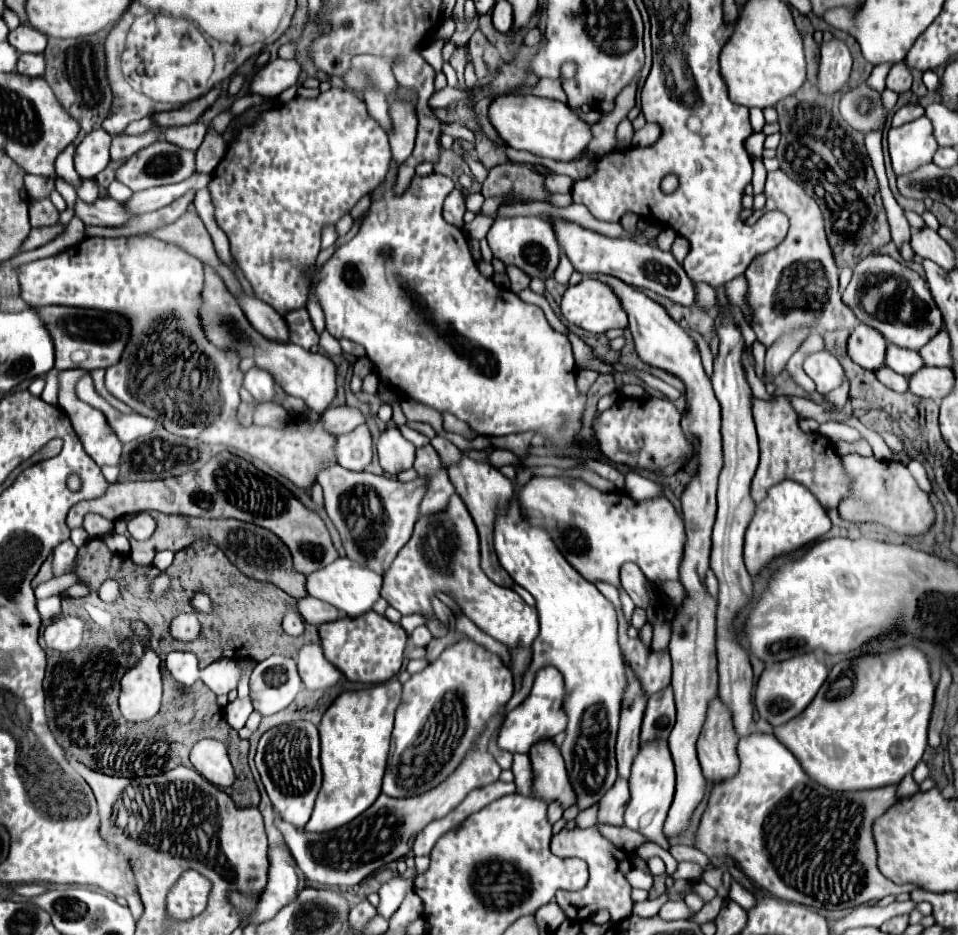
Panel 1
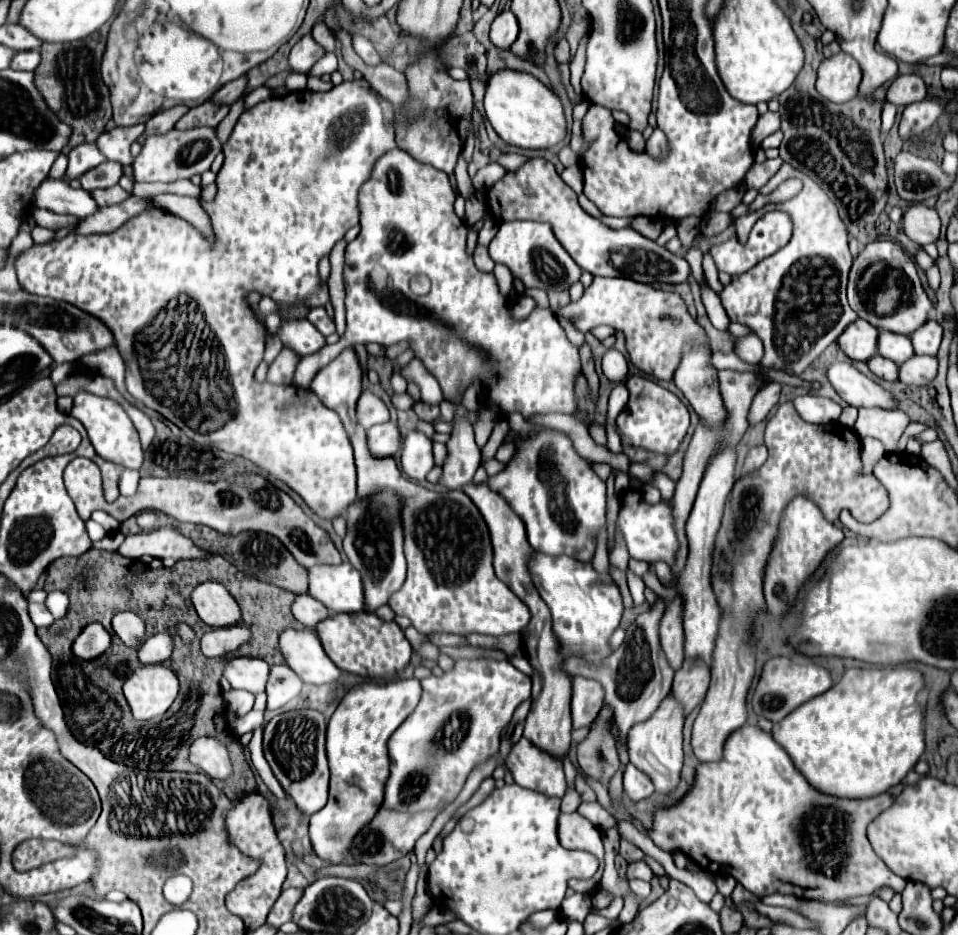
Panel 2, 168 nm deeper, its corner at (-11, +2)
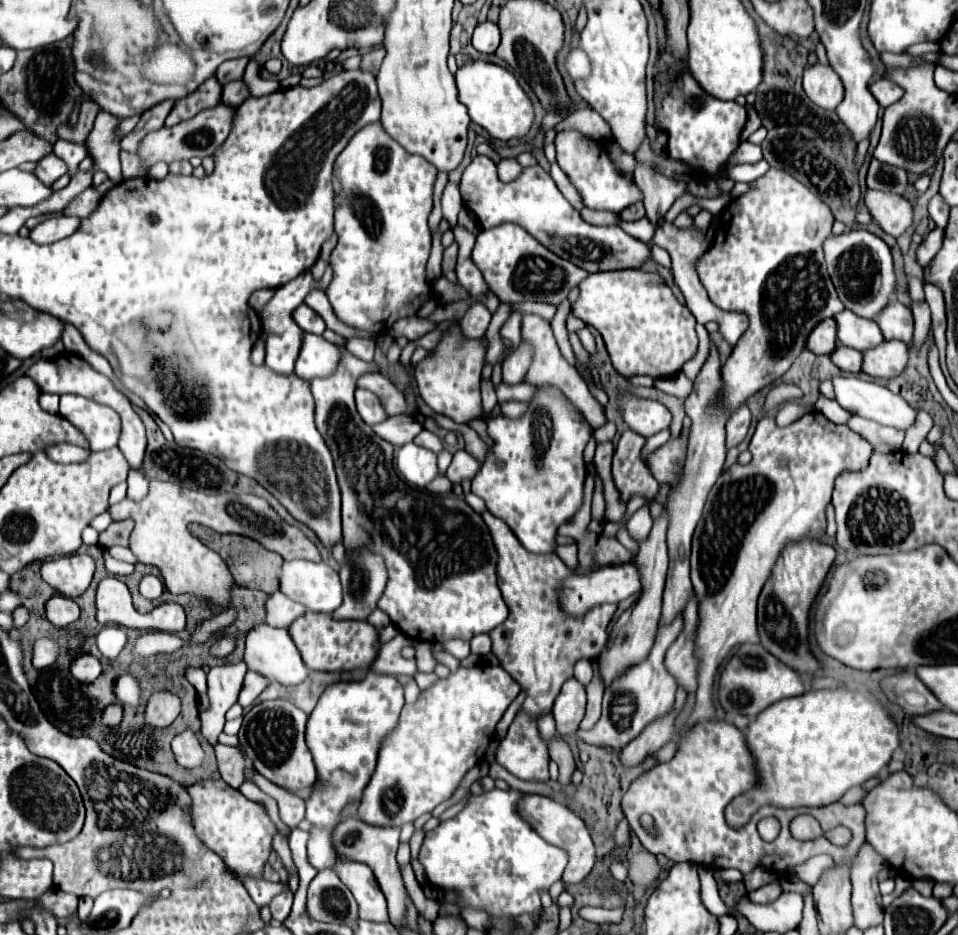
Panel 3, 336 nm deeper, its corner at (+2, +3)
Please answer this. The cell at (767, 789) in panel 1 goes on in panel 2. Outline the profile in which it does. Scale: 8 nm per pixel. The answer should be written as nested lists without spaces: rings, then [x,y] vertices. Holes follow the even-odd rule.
[[[744,725],[744,729],[738,729],[732,733],[732,737],[728,737],[726,741],[726,749],[724,749],[724,757],[718,763],[700,763],[698,765],[698,775],[696,775],[696,783],[694,789],[672,809],[664,809],[664,811],[656,811],[654,815],[654,827],[650,829],[648,837],[664,851],[682,851],[684,855],[688,855],[690,859],[694,859],[704,871],[712,873],[712,875],[732,875],[738,883],[742,883],[748,891],[752,891],[754,895],[772,895],[774,891],[782,891],[782,887],[776,887],[776,879],[784,881],[788,885],[792,885],[792,893],[794,897],[800,899],[816,899],[816,901],[824,901],[824,903],[834,903],[834,905],[842,905],[846,899],[852,897],[860,897],[860,895],[872,895],[878,887],[888,885],[892,887],[896,893],[902,893],[906,887],[906,879],[894,875],[884,861],[872,851],[868,839],[866,839],[866,827],[872,819],[876,819],[882,811],[886,811],[888,807],[892,807],[894,797],[890,793],[880,793],[876,797],[868,797],[868,799],[842,799],[842,797],[832,797],[826,793],[820,793],[818,789],[814,789],[806,777],[802,777],[802,773],[796,769],[796,765],[792,763],[790,755],[772,739],[770,733],[762,731],[760,727],[752,727],[752,725]]]

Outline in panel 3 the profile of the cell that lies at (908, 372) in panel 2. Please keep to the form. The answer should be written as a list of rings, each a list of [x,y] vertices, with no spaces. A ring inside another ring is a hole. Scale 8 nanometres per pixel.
[[[883,340],[863,352],[861,372],[873,378],[893,378],[903,372],[909,358],[907,344],[901,340]]]

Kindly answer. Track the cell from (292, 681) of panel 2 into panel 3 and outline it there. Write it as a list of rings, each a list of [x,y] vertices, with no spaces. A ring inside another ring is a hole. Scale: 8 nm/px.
[[[247,672],[237,702],[239,702],[243,708],[251,706],[251,704],[255,702],[255,698],[265,690],[265,686],[267,686],[265,676],[257,676],[257,672]]]

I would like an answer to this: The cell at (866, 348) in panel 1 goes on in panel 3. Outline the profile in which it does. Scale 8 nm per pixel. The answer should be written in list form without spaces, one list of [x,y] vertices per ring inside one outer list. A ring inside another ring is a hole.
[[[825,318],[811,330],[811,334],[807,336],[805,348],[811,350],[813,354],[829,354],[835,348],[835,340],[837,340],[835,320]]]

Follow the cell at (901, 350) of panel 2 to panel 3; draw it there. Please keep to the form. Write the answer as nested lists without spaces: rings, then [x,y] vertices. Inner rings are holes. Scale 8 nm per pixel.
[[[847,308],[837,312],[833,318],[837,322],[837,340],[845,346],[865,352],[865,348],[873,348],[873,346],[881,344],[881,340],[883,340],[881,330],[877,328],[875,320],[855,316]]]

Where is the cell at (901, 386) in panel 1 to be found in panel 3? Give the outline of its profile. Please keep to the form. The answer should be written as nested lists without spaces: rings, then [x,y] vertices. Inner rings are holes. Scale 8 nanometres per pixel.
[[[837,344],[837,348],[829,354],[829,358],[843,372],[853,372],[853,374],[861,372],[861,352],[857,352],[855,348]]]

